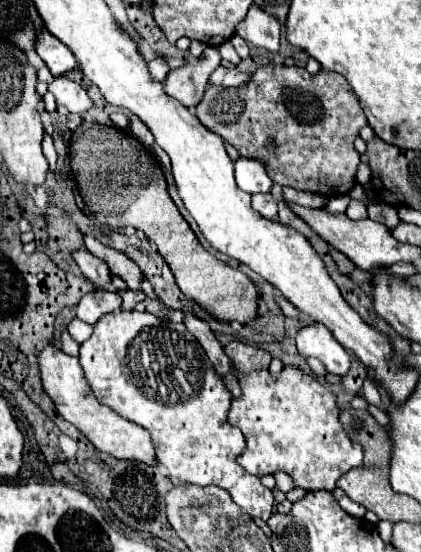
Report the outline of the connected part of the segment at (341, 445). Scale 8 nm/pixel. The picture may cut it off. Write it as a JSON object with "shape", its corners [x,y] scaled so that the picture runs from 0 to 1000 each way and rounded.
{"shape":[[[439,567],[439,589],[468,611],[520,679],[563,679],[572,716],[549,726],[539,763],[568,774],[582,792],[582,817],[563,828],[563,839],[577,850],[610,864],[672,853],[710,886],[791,889],[815,857],[862,842],[862,810],[829,795],[805,763],[810,741],[800,719],[739,676],[724,676],[710,665],[672,665],[667,676],[625,668],[568,679],[487,582]]]}

